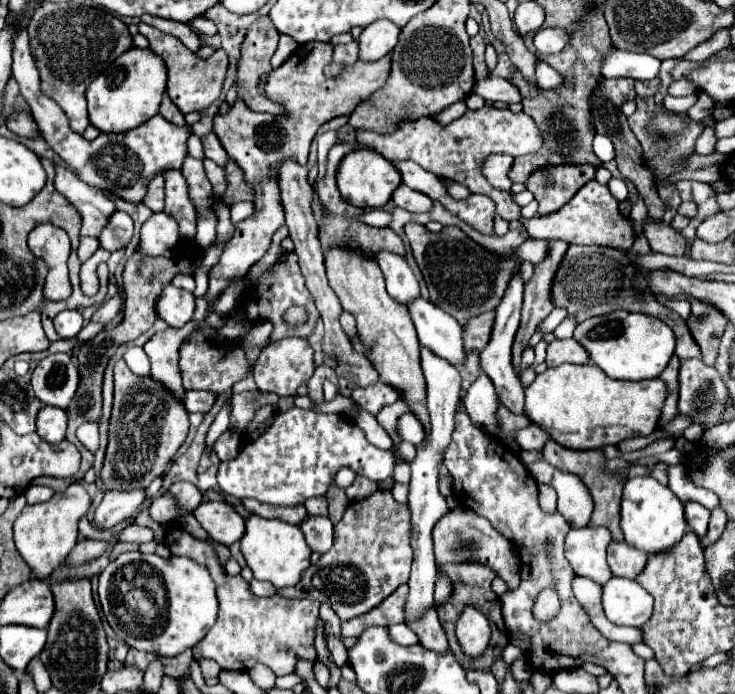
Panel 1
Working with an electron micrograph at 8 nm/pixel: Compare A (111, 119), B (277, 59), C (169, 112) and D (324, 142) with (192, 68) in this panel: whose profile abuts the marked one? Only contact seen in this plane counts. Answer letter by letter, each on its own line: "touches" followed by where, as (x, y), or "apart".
A: touches (164, 65)
B: apart
C: touches (174, 102)
D: apart

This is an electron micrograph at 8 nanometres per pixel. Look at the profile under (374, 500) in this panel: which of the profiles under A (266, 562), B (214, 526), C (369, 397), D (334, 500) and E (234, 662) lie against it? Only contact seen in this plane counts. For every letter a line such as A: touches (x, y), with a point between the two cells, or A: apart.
A: touches (296, 582)
B: apart
C: apart
D: touches (343, 514)
E: touches (298, 598)

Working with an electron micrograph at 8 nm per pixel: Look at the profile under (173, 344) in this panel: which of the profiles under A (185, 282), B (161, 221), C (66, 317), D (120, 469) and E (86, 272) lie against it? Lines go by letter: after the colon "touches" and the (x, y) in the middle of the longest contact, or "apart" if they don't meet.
A: apart
B: apart
C: apart
D: touches (166, 390)
E: apart

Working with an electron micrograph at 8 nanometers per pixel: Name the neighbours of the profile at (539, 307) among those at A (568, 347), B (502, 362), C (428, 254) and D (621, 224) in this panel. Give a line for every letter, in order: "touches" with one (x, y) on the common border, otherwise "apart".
A: apart
B: touches (517, 327)
C: touches (545, 255)
D: touches (558, 239)

